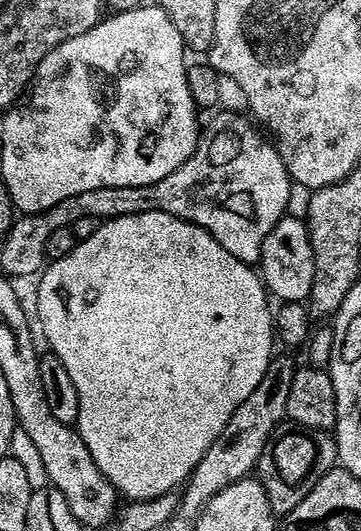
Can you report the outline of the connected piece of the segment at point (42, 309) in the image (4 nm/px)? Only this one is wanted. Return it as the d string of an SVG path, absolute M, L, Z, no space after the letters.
M139 212L102 221L97 230L91 232L91 236L80 239L77 246L67 252L67 256L52 259L40 271L37 280L37 318L49 341L48 349L59 356L59 360L63 360L75 383L75 392L79 392L79 416L75 429L83 444L87 444L91 460L95 460L99 472L107 476L122 499L142 502L155 496L174 493L223 434L235 410L254 392L274 357L275 314L271 306L269 310L271 298L265 283L261 281L260 273L250 263L231 256L231 252L227 252L227 248L223 248L215 236L195 223L176 218L167 212Z

